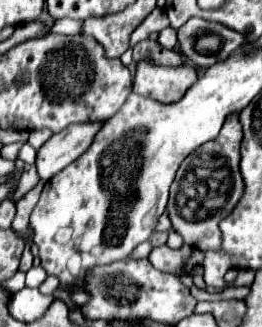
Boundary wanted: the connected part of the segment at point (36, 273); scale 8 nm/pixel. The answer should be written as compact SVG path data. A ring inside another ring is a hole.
M34 268L30 270L29 273L27 272L26 274L27 278L25 278L25 286L29 288L38 288L39 285L43 283L43 281L47 278L46 274L45 274L45 277L41 277L43 276L42 274L45 274L45 273L41 268Z

